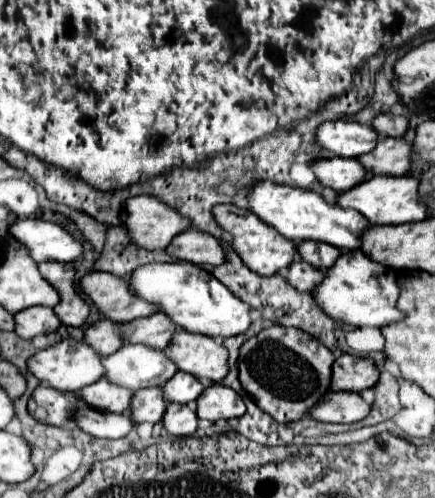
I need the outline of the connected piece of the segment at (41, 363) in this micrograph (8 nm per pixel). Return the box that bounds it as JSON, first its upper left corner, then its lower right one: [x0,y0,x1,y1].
[27,339,105,393]

